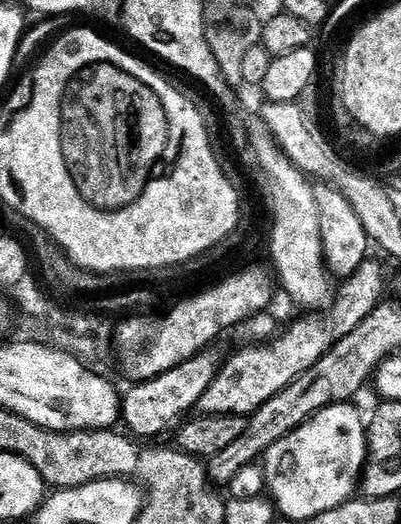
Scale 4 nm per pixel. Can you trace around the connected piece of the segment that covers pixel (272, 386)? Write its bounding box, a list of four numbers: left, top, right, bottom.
[196,260,384,417]

